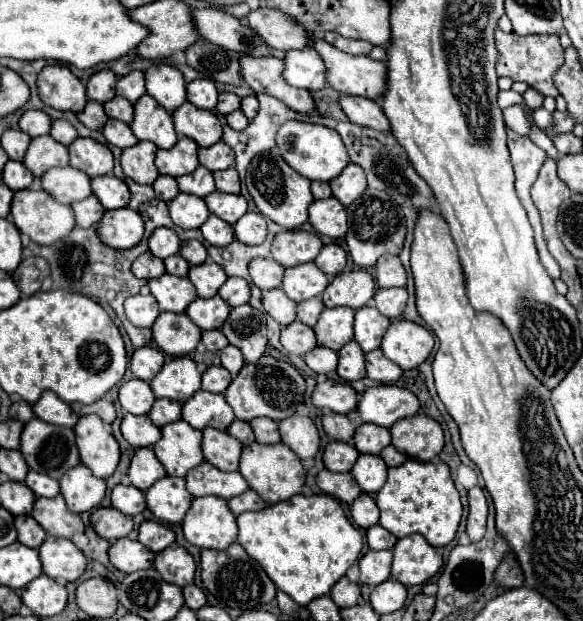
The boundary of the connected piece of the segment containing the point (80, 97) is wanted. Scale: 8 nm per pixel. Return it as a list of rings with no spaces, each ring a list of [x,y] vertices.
[[[48,65],[40,71],[38,81],[40,99],[60,111],[80,113],[86,105],[86,87],[66,65]]]

